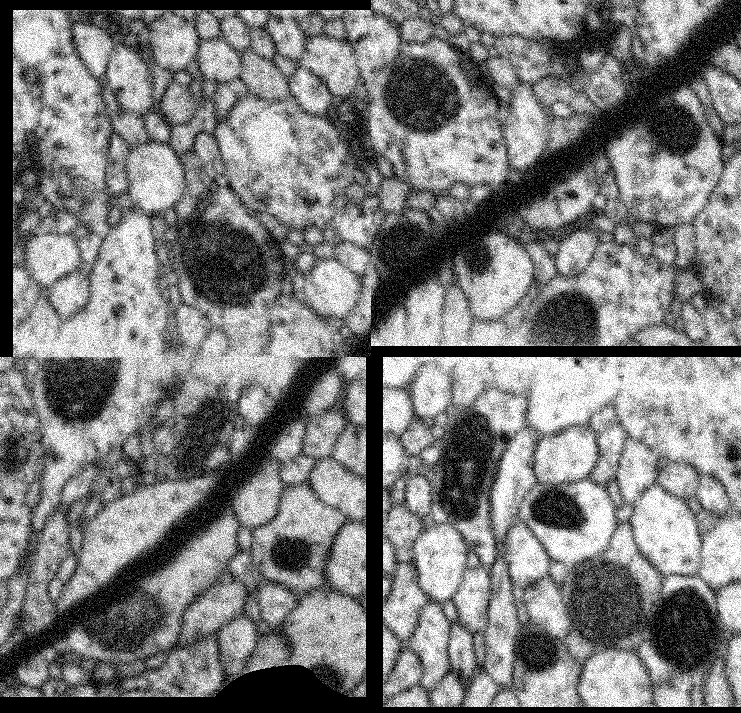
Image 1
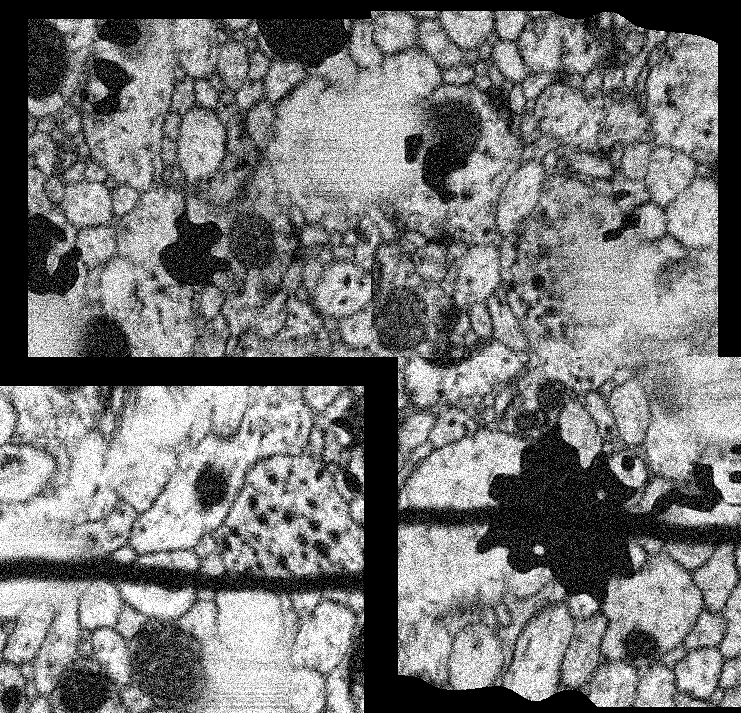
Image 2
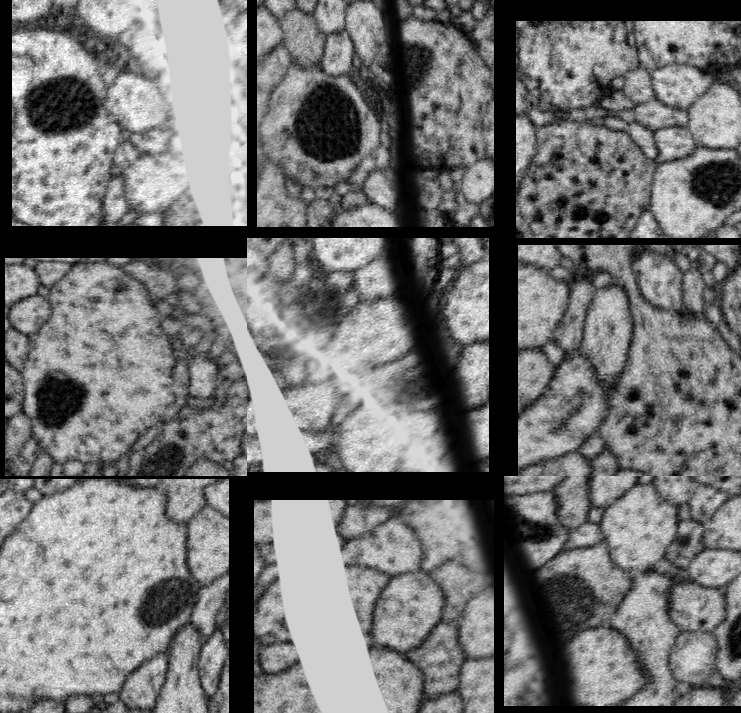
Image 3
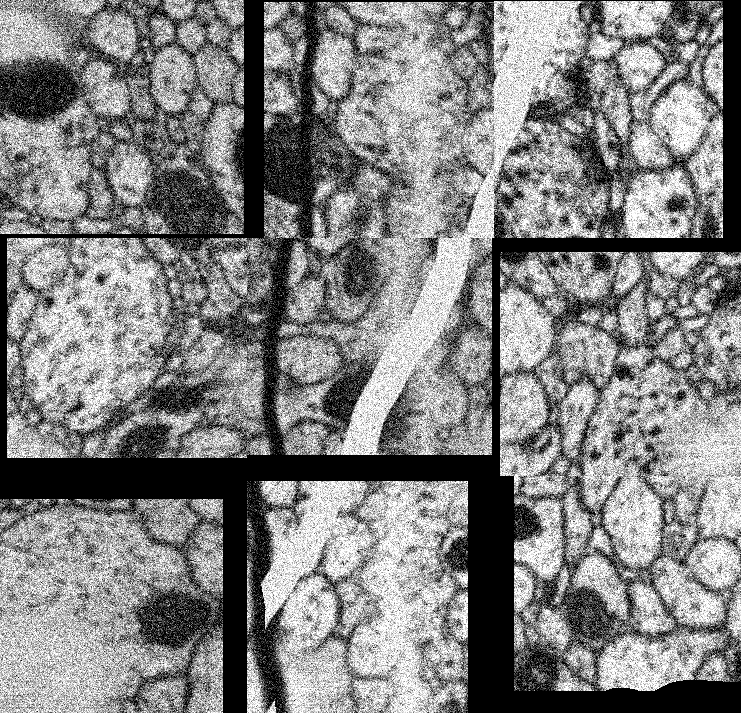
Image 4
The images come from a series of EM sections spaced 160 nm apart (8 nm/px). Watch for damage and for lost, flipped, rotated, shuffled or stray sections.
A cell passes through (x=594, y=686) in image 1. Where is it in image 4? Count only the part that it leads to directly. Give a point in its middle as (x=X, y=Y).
(x=647, y=677)

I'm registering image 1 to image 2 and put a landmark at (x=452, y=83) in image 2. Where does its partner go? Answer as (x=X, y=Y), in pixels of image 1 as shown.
(x=404, y=42)

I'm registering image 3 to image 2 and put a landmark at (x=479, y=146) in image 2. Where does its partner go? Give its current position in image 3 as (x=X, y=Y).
(x=449, y=73)

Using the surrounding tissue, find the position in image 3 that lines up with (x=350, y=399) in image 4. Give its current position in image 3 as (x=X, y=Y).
(x=409, y=388)

